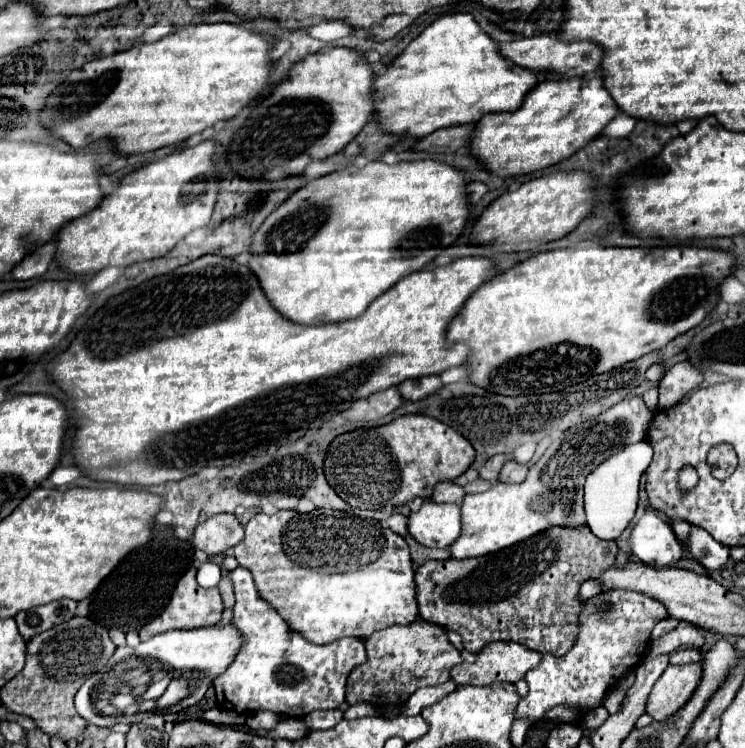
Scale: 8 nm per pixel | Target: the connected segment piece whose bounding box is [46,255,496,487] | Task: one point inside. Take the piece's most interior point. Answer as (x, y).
(190, 369)

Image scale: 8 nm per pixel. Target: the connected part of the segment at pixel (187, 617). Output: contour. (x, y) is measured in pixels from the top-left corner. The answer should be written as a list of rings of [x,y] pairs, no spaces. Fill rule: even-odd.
[[[190,567],[180,577],[180,581],[176,583],[176,587],[172,591],[172,597],[170,597],[170,603],[166,605],[166,609],[154,621],[146,623],[138,631],[138,635],[140,635],[140,641],[146,641],[152,635],[158,635],[158,633],[164,633],[164,631],[172,631],[172,629],[196,629],[196,627],[204,627],[204,625],[216,625],[222,619],[222,611],[224,611],[224,603],[222,603],[222,595],[220,595],[218,587],[212,587],[212,589],[200,587],[196,583],[196,569]]]

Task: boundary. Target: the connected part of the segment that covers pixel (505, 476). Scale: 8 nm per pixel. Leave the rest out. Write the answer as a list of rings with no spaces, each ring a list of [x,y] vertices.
[[[508,461],[502,467],[500,481],[502,483],[520,483],[520,481],[526,479],[526,475],[528,475],[528,465],[522,465],[522,463],[516,463],[516,461]]]

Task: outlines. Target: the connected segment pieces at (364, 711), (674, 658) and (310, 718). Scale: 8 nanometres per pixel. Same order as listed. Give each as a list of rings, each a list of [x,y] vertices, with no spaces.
[[[362,703],[362,705],[352,705],[346,713],[344,713],[346,719],[358,719],[358,717],[370,717],[370,705],[368,703]]]
[[[682,649],[670,655],[672,665],[686,665],[686,663],[696,663],[696,661],[700,661],[700,653],[696,649]]]
[[[332,709],[332,711],[312,711],[310,715],[304,717],[304,723],[308,729],[312,731],[324,731],[324,729],[332,729],[336,723],[342,721],[342,711]]]

